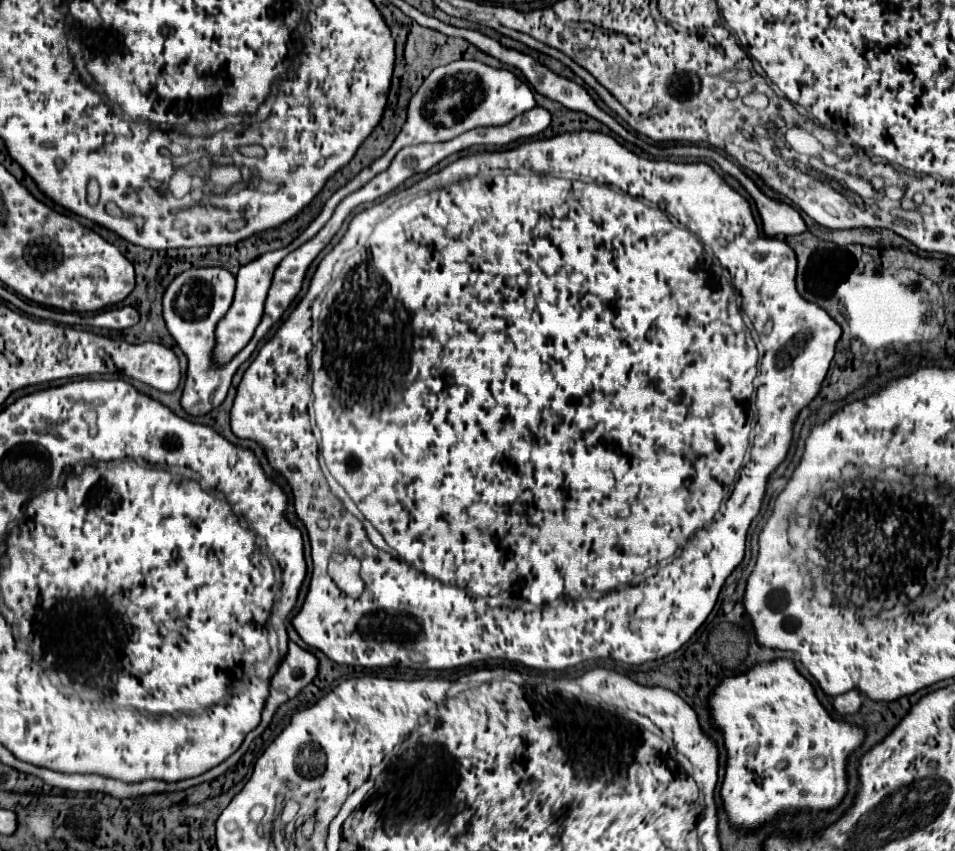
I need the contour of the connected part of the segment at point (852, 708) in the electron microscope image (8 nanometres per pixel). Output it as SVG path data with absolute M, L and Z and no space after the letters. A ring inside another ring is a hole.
M852 688L840 696L834 698L834 708L842 714L854 714L860 710L862 702L864 702L864 696L860 696L862 692L858 692L858 688Z

